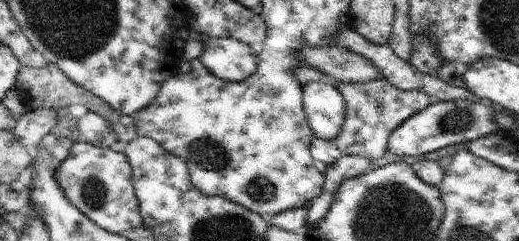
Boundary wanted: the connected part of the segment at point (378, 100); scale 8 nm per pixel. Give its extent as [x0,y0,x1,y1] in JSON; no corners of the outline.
[309,77,437,165]

